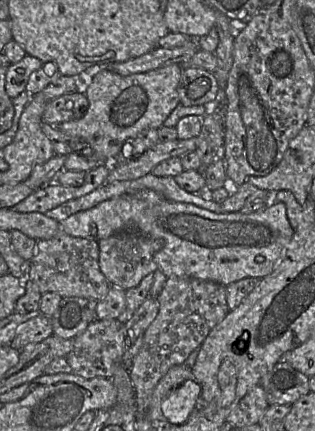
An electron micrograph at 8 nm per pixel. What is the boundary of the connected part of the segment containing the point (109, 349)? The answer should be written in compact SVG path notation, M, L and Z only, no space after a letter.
M123 318L95 319L83 332L73 339L73 349L66 356L72 373L86 379L111 378L115 365L122 363L124 354L125 324Z

